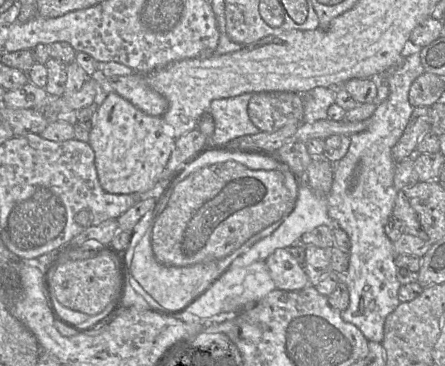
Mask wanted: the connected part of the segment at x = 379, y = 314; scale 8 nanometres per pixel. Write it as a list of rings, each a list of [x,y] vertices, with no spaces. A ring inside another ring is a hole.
[[[411,48],[411,49],[407,49],[407,51],[404,53],[404,57],[402,57],[401,61],[397,65],[395,65],[390,70],[386,71],[383,75],[381,75],[383,77],[386,77],[389,86],[389,95],[386,98],[386,100],[384,100],[382,103],[377,105],[373,115],[368,118],[368,126],[366,130],[350,136],[350,145],[347,153],[342,159],[340,159],[338,162],[336,162],[333,165],[332,187],[327,196],[328,216],[330,217],[331,221],[334,223],[334,226],[341,228],[348,235],[350,240],[349,266],[346,273],[342,276],[342,281],[345,282],[349,291],[349,306],[345,311],[340,313],[341,318],[343,319],[344,322],[356,326],[368,341],[377,342],[377,343],[382,343],[383,341],[384,322],[386,317],[390,313],[392,313],[400,303],[398,300],[398,291],[401,284],[397,280],[396,267],[394,263],[396,254],[394,252],[393,243],[387,238],[384,230],[387,220],[389,219],[390,216],[392,216],[394,202],[398,193],[398,191],[395,189],[393,184],[396,163],[392,159],[391,150],[402,136],[413,112],[413,107],[409,102],[410,87],[414,82],[414,80],[424,72],[425,69],[421,63],[421,58],[420,58],[420,49]]]

